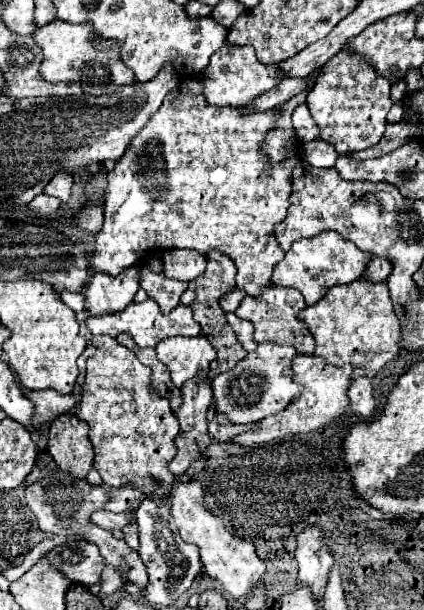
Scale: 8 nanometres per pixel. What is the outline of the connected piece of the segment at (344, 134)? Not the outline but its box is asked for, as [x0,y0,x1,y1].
[306,50,392,154]

